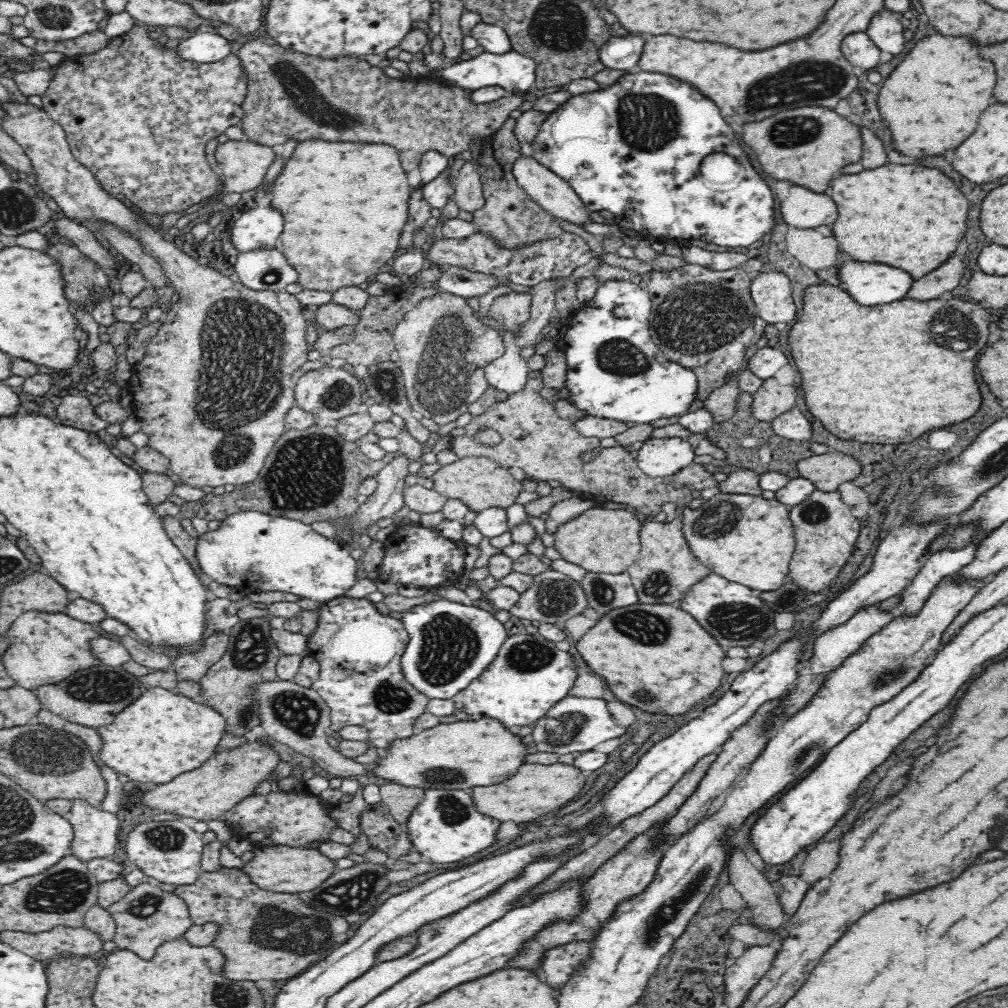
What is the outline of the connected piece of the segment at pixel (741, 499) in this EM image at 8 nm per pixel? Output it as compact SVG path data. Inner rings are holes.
M718 493L706 499L699 508L684 506L683 524L683 534L694 556L712 572L724 576L726 580L740 582L760 592L778 590L782 584L792 582L792 577L786 574L788 564L792 560L790 556L794 554L794 528L788 518L788 508L778 500L768 500L760 495Z

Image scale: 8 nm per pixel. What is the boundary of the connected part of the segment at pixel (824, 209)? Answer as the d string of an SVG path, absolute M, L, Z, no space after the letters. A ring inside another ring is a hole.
M793 185L790 198L781 201L782 218L796 228L810 228L832 224L838 216L836 204L826 194L816 194L805 186Z

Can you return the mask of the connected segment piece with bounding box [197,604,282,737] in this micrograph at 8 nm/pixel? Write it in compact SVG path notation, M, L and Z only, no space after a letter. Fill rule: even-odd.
M255 604L254 609L259 612L254 612L254 617L240 619L234 627L226 630L229 643L225 655L197 681L200 686L199 702L204 703L206 707L212 707L224 717L226 721L224 735L244 737L246 732L250 732L254 726L261 724L259 704L253 697L257 691L255 688L258 683L278 679L276 666L282 654L270 636L269 620L272 616L266 613L266 608L266 604Z

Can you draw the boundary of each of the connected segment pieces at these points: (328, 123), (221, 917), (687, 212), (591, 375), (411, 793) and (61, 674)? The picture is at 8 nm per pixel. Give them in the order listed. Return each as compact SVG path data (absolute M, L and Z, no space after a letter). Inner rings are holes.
M269 36L250 38L240 50L240 65L248 79L241 120L245 139L266 146L284 144L290 138L296 140L362 140L381 142L398 150L401 164L406 164L406 172L419 166L421 156L434 150L446 157L453 157L470 148L472 138L488 138L508 119L508 114L516 110L524 100L518 94L489 102L476 104L468 101L471 92L460 87L442 85L436 79L390 78L382 68L370 65L361 57L322 58L286 49Z
M220 866L213 872L204 871L192 885L177 886L172 894L184 900L193 923L200 925L213 922L219 927L211 945L224 955L224 966L218 974L228 980L256 982L292 979L297 974L300 975L312 962L322 960L327 955L324 952L332 948L334 938L351 928L349 919L312 909L304 901L300 901L299 895L261 890L239 868Z
M635 69L611 85L572 95L547 115L530 144L531 157L576 191L588 212L611 212L620 230L632 230L652 238L698 238L716 246L746 248L775 229L773 191L754 170L734 130L722 118L711 98L706 98L689 82L674 76ZM712 152L735 156L741 164L741 176L724 184L704 180L699 170L700 162Z
M608 281L602 283L592 300L588 300L572 315L573 320L564 334L566 374L565 386L570 392L569 398L585 417L604 418L624 422L625 425L639 425L684 415L694 402L698 379L694 371L681 364L668 360L651 339L649 317L652 312L650 293L630 281ZM614 306L624 306L627 317L616 319L612 316Z
M388 783L379 786L381 801L385 804L392 816L405 825L412 811L424 798L425 790L402 786L398 783Z
M28 611L21 614L9 628L5 638L10 640L11 647L5 650L1 656L4 660L4 667L8 674L17 682L18 686L26 690L36 690L39 686L52 685L68 678L74 671L85 670L100 665L100 660L92 657L90 653L90 640L100 637L100 627L97 623L86 623L68 617L66 613L40 613Z

